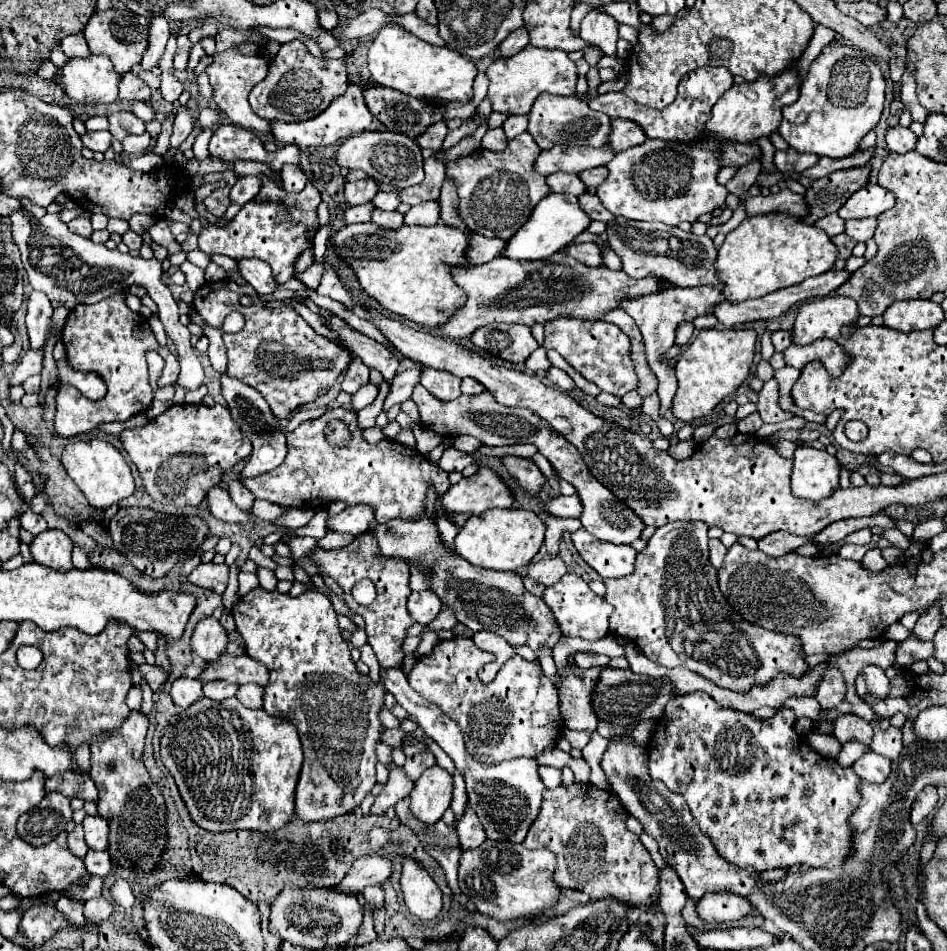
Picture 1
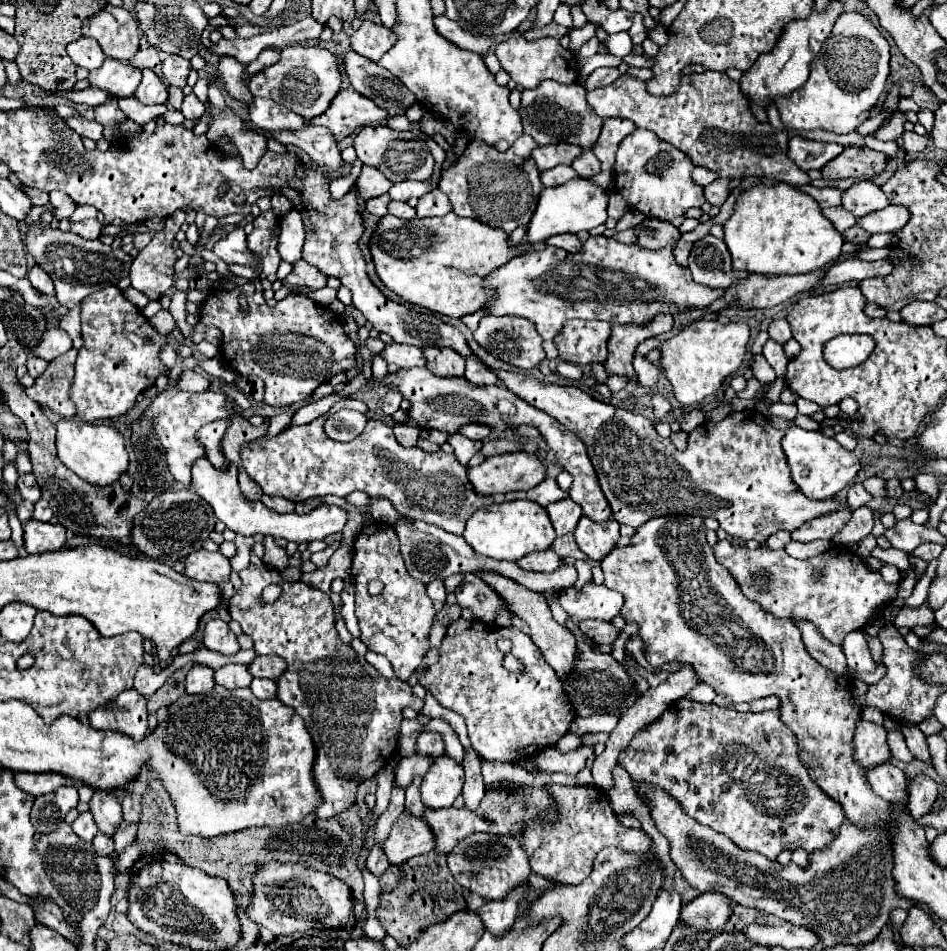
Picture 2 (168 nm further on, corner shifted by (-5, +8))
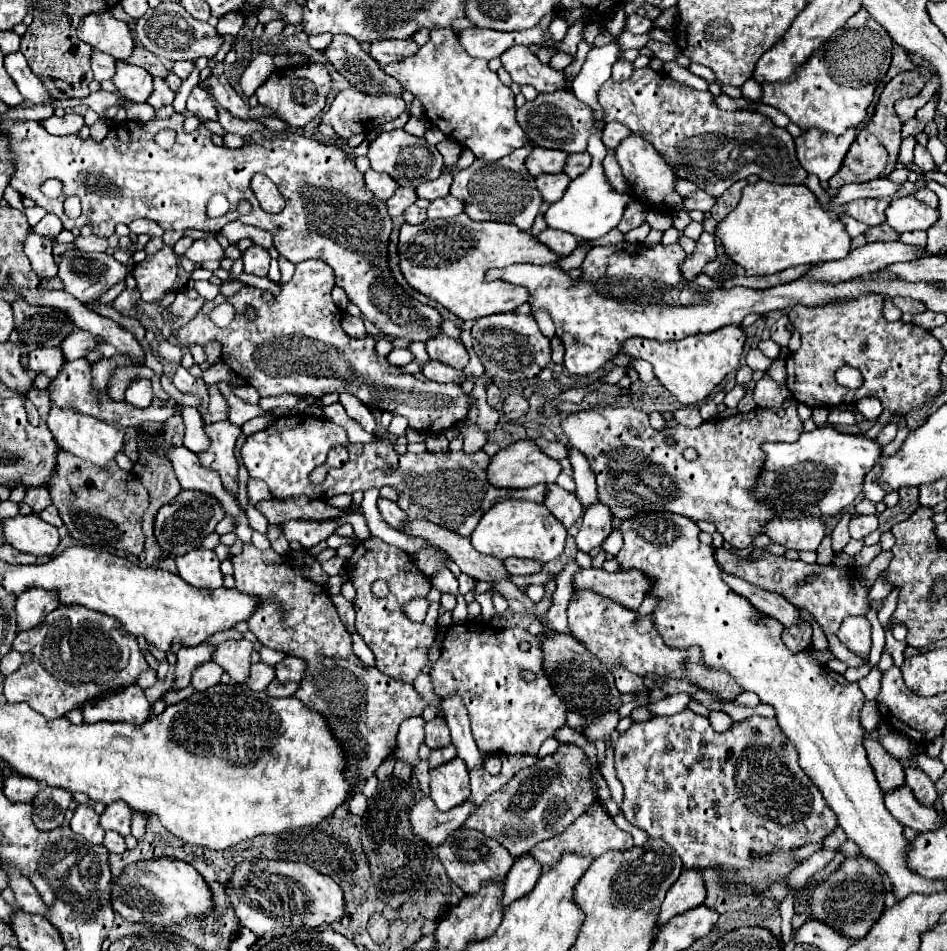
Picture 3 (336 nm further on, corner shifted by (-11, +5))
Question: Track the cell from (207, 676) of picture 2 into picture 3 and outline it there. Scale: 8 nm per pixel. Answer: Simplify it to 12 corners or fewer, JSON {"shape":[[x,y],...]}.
{"shape":[[214,661],[194,669],[196,691],[216,685],[224,671]]}

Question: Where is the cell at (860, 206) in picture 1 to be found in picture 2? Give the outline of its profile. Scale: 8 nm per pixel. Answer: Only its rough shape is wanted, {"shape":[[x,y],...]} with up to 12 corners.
{"shape":[[862,180],[842,192],[842,206],[856,218],[882,210],[886,194]]}

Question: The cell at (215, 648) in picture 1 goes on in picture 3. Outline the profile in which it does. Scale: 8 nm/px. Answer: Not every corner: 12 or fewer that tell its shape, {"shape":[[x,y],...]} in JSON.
{"shape":[[224,641],[212,661],[234,683],[246,683],[252,643]]}

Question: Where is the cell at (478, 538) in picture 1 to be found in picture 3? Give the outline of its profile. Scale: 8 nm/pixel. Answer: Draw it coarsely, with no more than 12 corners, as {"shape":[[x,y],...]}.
{"shape":[[492,505],[472,545],[496,559],[546,563],[566,529],[544,505]]}

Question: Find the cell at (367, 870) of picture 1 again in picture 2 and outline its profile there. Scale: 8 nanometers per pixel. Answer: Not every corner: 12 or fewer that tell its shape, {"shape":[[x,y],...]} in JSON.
{"shape":[[404,812],[382,850],[400,866],[434,848],[422,818]]}

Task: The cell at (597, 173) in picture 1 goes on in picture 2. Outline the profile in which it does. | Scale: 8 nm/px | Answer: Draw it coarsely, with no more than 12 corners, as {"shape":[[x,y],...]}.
{"shape":[[586,148],[572,168],[590,178],[600,172],[600,162],[590,148]]}

